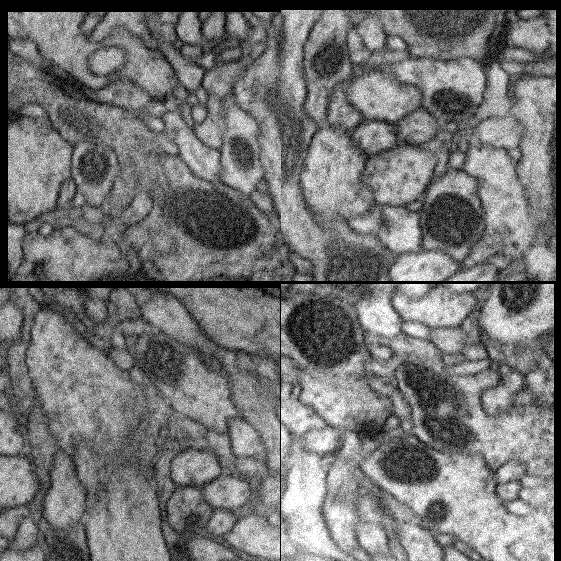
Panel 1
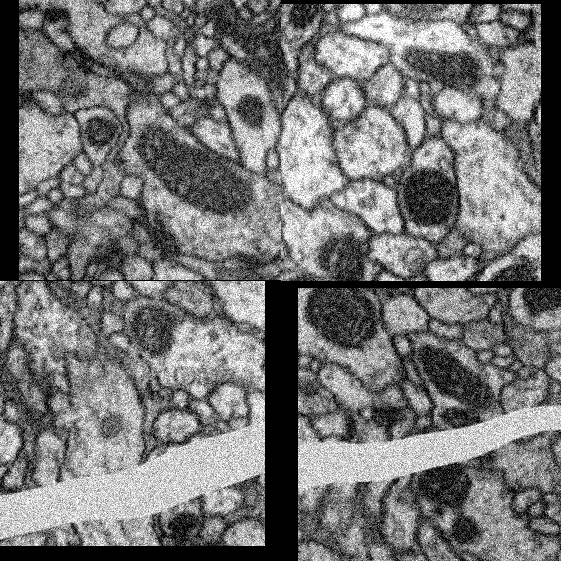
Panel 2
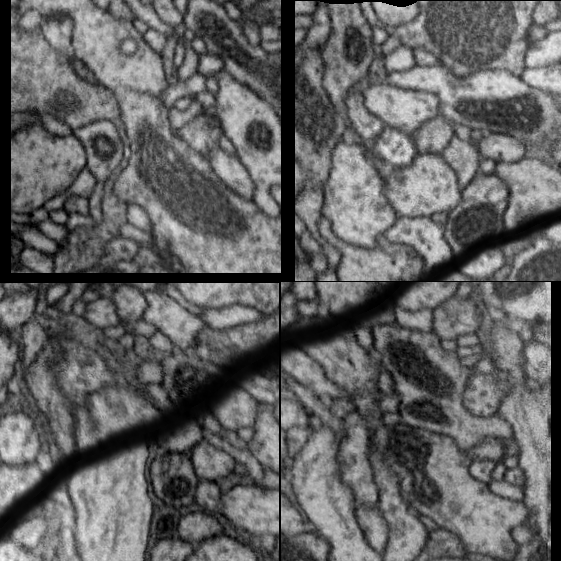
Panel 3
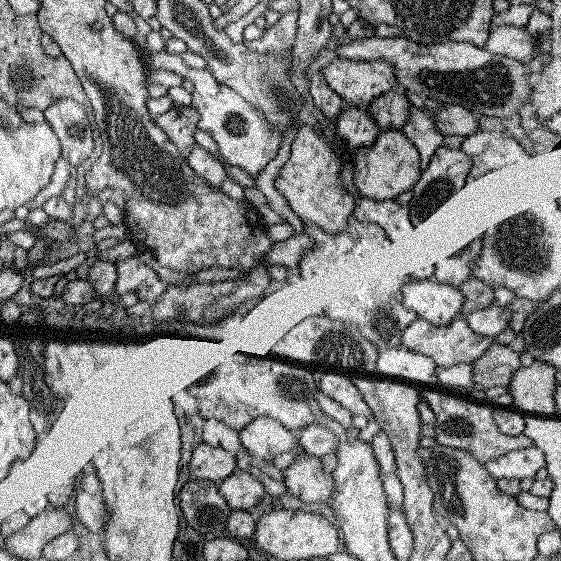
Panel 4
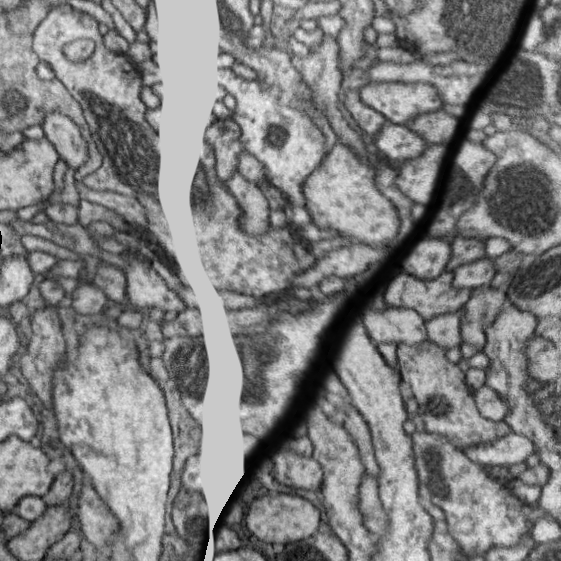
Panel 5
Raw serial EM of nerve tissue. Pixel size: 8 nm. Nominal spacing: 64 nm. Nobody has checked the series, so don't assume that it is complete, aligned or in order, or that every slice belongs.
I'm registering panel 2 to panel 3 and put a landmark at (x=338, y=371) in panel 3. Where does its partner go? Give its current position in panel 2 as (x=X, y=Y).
(x=376, y=382)

